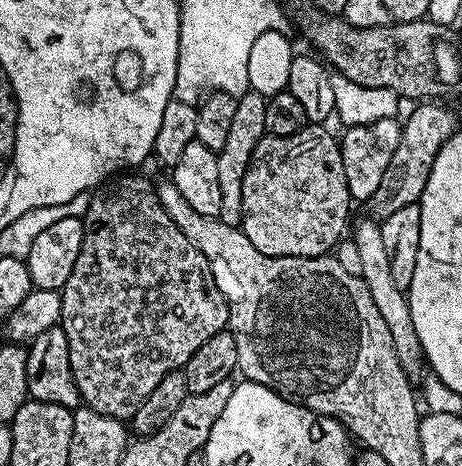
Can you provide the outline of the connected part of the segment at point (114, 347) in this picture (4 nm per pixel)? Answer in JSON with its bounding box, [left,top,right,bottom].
[60,173,230,421]

